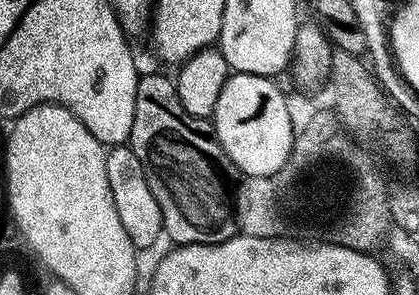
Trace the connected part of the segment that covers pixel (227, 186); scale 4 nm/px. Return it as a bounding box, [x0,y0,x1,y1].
[128,75,239,245]

